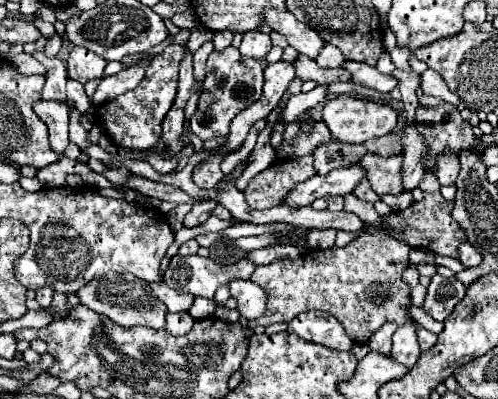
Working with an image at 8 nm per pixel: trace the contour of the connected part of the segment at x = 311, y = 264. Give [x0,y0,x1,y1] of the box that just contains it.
[249,235,415,343]

